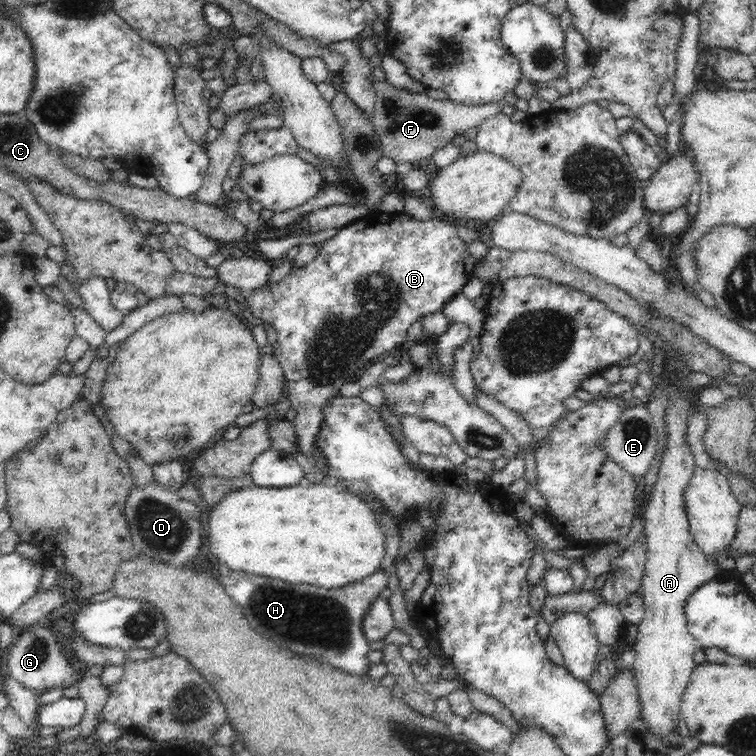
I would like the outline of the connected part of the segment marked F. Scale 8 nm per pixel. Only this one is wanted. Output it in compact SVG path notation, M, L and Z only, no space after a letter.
M371 74L371 82L376 87L376 106L373 108L371 123L376 132L382 156L392 158L395 164L413 164L418 166L422 160L430 158L438 148L453 144L454 136L465 134L476 128L482 120L488 120L502 112L503 101L488 104L465 105L448 100L433 100L424 93L412 93L396 88L386 81L376 80Z

